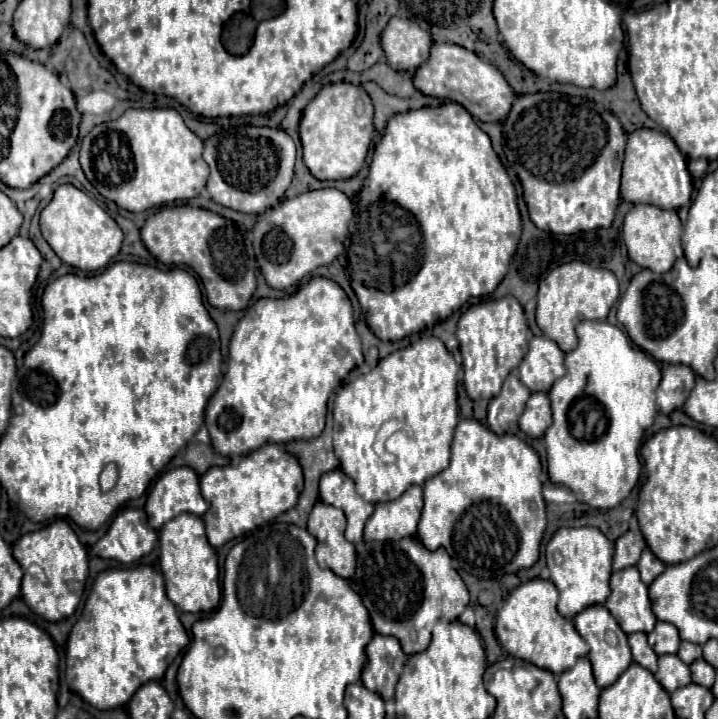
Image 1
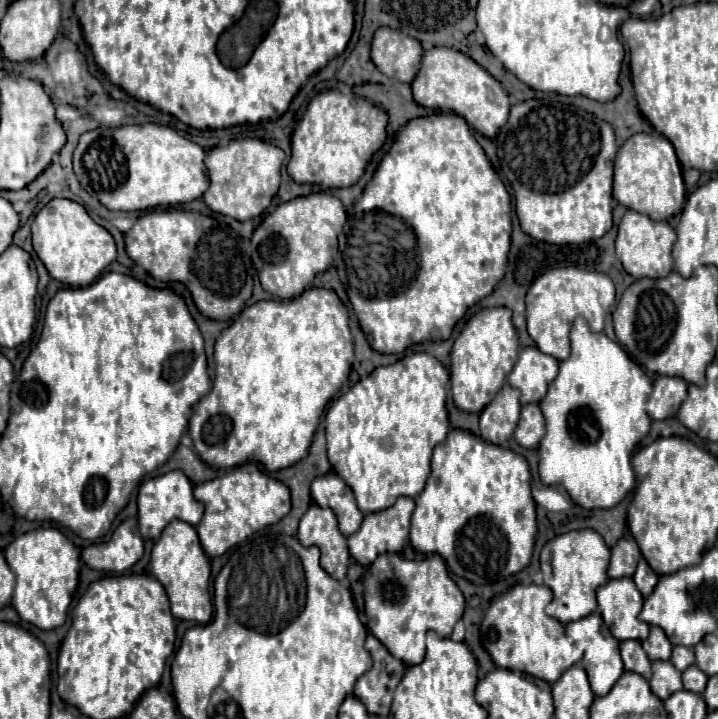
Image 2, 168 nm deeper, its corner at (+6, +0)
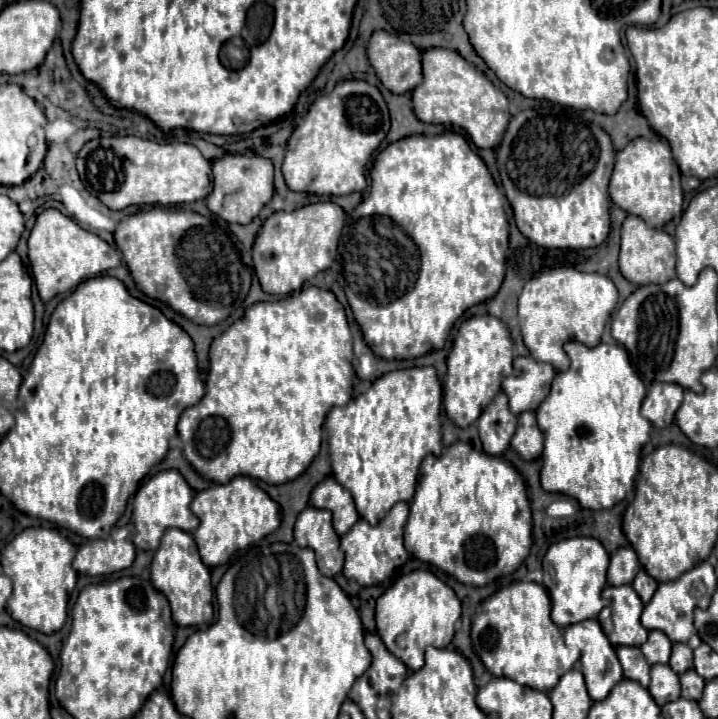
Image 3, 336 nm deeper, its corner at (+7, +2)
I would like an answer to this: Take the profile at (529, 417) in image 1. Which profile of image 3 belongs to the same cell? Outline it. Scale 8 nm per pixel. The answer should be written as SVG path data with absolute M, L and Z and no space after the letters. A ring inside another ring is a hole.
M522 412L518 416L518 430L512 438L512 448L522 460L536 460L542 454L542 430L538 428L534 412Z

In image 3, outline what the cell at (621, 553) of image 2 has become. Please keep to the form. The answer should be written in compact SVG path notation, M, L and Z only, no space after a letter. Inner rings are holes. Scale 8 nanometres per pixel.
M618 548L616 554L610 558L610 568L608 568L608 584L610 586L624 586L632 584L634 574L638 574L640 562L638 556L632 548Z

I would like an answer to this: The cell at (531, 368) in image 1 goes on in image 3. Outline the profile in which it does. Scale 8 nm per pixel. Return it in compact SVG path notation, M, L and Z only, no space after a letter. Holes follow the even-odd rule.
M526 356L516 358L514 366L512 366L512 374L502 380L502 392L510 400L510 410L516 416L522 414L522 412L526 412L526 410L536 410L540 406L540 402L546 398L546 394L550 392L554 376L556 376L556 370L552 368L552 364L538 362L534 358L526 358Z

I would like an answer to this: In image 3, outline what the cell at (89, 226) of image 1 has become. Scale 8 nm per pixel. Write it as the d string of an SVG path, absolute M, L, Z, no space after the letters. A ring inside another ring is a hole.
M56 208L44 210L28 238L28 258L36 282L36 290L42 302L52 300L56 294L74 290L80 282L98 276L110 268L118 268L122 262L120 252L114 252L102 238L82 230L72 218L64 216Z

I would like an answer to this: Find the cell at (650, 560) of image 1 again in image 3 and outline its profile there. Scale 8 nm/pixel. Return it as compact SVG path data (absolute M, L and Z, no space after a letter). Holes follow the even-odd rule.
M640 570L638 576L634 578L632 586L634 586L636 594L642 598L642 602L646 604L646 602L650 602L650 598L654 596L654 590L658 588L658 582L656 582L652 576L648 576L646 570Z

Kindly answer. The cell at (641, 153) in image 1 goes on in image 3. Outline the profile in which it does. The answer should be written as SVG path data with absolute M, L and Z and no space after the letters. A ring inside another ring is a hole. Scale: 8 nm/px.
M636 138L632 140L624 150L616 152L616 166L610 178L610 198L616 206L620 206L624 212L640 216L648 226L662 228L683 210L683 191L681 187L681 172L672 158L670 146L666 140L646 140Z

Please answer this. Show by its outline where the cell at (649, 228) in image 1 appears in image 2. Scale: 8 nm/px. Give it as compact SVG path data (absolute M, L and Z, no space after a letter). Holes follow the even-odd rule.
M627 210L621 224L619 224L619 234L615 240L617 248L617 258L621 260L623 268L633 276L633 278L663 278L673 270L673 256L671 248L675 244L675 230L665 222L655 222L647 214Z

